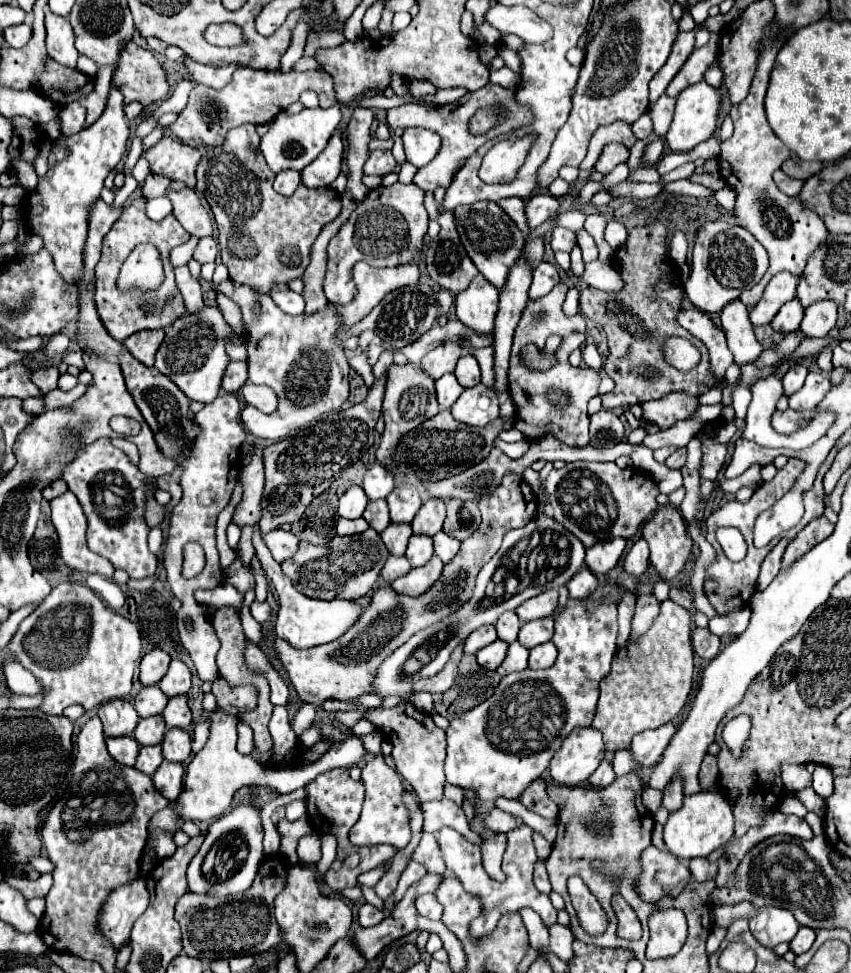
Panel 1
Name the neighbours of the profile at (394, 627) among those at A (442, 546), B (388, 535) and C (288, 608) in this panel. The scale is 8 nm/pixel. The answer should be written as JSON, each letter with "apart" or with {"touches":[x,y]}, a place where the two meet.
{"A":{"touches":[454,555]},"B":"apart","C":{"touches":[319,644]}}

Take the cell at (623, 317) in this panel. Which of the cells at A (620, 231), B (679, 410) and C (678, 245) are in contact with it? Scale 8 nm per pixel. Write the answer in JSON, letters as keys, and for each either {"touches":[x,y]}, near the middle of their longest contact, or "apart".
{"A":{"touches":[624,242]},"B":{"touches":[671,392]},"C":{"touches":[669,252]}}

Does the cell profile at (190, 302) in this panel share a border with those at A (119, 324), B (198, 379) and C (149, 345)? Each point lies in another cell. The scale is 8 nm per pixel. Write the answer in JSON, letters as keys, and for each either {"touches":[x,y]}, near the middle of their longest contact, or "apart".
{"A":{"touches":[179,292]},"B":{"touches":[195,314]},"C":"apart"}

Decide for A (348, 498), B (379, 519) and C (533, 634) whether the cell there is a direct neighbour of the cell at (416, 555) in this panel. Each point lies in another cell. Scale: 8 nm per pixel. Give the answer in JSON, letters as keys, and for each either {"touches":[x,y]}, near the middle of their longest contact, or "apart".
{"A":"apart","B":"apart","C":"apart"}

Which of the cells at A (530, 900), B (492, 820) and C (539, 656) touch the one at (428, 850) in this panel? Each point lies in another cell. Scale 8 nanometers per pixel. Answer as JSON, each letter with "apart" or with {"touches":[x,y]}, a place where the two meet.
{"A":{"touches":[439,851]},"B":"apart","C":"apart"}

